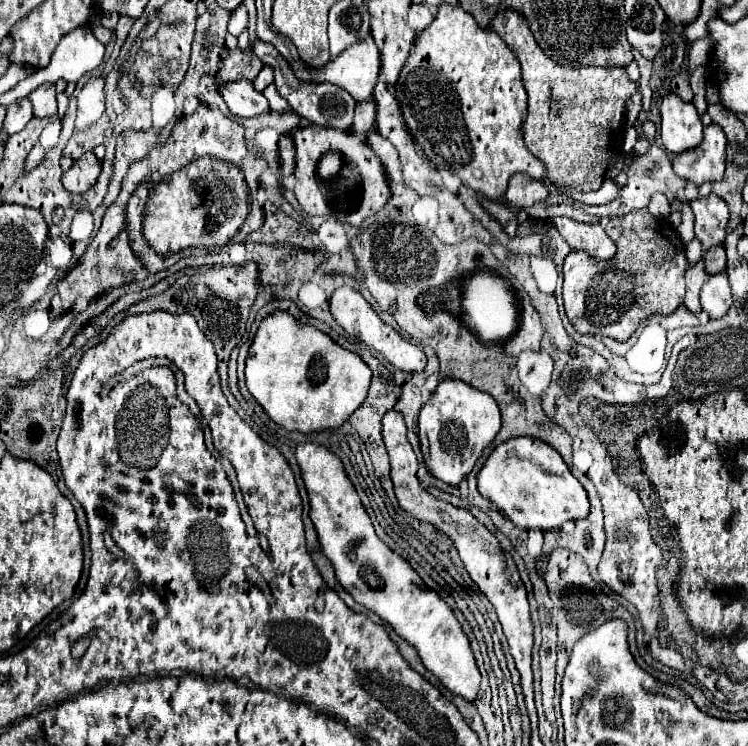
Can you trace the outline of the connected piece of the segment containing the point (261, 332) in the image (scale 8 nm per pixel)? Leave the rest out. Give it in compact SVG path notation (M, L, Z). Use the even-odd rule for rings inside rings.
M282 311L260 323L246 359L246 385L264 413L276 425L304 435L340 429L366 401L370 377L368 365L356 353L342 349L326 333Z

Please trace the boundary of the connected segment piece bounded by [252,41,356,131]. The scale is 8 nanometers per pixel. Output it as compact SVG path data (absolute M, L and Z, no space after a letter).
M256 41L252 45L252 51L256 51L256 57L262 61L262 65L270 65L274 69L276 89L290 103L290 107L292 107L292 111L296 115L300 115L302 119L306 119L308 123L314 123L318 127L332 127L332 129L338 129L338 131L350 131L352 119L354 119L356 101L344 89L340 89L336 85L330 85L330 83L314 85L314 83L302 83L302 81L298 81L292 75L292 71L286 65L286 61L280 57L280 53L272 45L268 45L264 41Z

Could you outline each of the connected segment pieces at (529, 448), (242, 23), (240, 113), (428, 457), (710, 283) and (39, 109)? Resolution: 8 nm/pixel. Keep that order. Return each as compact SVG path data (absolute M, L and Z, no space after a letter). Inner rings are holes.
M530 437L510 439L492 451L478 473L478 491L512 523L526 531L560 529L566 521L586 519L590 509L584 487L570 473L560 455L550 445Z
M240 5L238 9L232 11L232 17L230 17L230 23L228 23L228 33L232 35L240 35L248 25L248 13L246 13L246 7Z
M232 81L222 87L222 97L236 117L258 117L268 111L268 101L252 87L252 81Z
M440 381L418 415L418 437L428 471L448 485L458 485L476 465L482 451L500 431L500 409L496 401L462 381Z
M726 273L708 277L700 293L700 303L710 319L722 319L724 313L728 313L728 307L732 305L732 293Z
M44 83L30 95L32 107L34 107L34 117L52 117L58 113L56 107L56 87L52 83Z

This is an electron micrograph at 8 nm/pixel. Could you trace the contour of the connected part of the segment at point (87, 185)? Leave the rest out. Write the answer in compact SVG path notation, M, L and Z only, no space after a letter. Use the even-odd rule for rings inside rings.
M86 153L78 161L74 161L70 171L64 173L62 183L70 193L82 195L96 185L98 175L100 175L100 161L96 159L94 153Z

